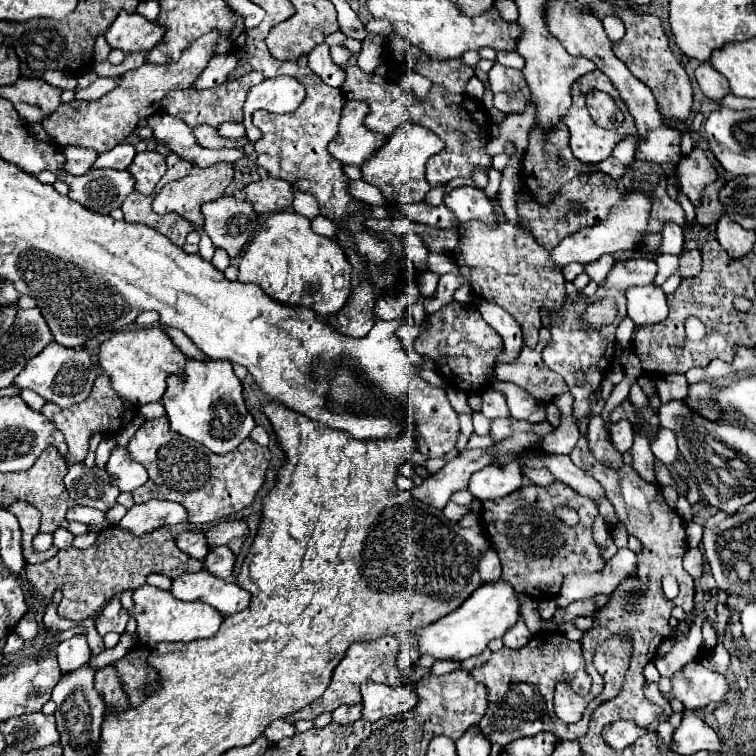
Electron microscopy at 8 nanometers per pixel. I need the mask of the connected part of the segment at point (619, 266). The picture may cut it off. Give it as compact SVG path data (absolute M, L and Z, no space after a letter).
M627 260L615 262L611 274L607 274L605 282L599 286L597 296L611 296L617 300L619 312L617 320L625 318L625 290L635 284L651 284L657 274L657 264L649 260Z

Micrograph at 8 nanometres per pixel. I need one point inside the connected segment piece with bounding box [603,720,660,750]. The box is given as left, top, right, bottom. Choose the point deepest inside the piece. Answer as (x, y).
(620, 734)

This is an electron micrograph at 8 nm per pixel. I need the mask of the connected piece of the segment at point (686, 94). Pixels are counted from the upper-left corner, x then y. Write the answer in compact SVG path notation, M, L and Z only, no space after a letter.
M593 2L591 8L595 8L595 14L599 18L603 18L607 14L615 14L625 22L627 34L617 46L613 46L615 56L619 56L627 64L627 68L631 70L633 76L637 76L645 86L651 88L653 96L657 98L659 112L661 112L667 126L673 126L669 122L685 122L691 114L693 90L691 90L691 82L689 82L687 72L681 68L681 64L677 62L677 58L673 56L673 52L669 48L669 38L661 26L661 20L655 14L639 16L631 10L617 8L609 2Z

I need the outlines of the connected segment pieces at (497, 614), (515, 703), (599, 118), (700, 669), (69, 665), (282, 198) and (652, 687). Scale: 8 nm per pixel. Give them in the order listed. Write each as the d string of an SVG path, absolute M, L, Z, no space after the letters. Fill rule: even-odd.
M505 580L483 582L463 606L439 618L437 624L429 624L427 628L417 632L419 648L421 654L431 654L437 660L445 660L445 658L465 660L469 656L481 654L493 638L503 638L503 634L511 626L515 626L517 620L519 620L519 600L511 584L507 584Z
M543 630L533 636L527 648L519 648L519 652L511 652L501 648L493 652L489 662L481 668L475 668L471 676L485 684L489 690L489 708L479 722L483 734L491 744L507 746L509 742L525 736L535 736L539 732L553 732L561 740L577 740L587 734L587 724L593 710L601 704L597 698L589 702L585 716L575 724L561 722L553 712L553 690L557 682L575 680L579 672L585 672L585 662L581 654L581 644L571 642L561 632Z
M597 92L597 96L587 96L587 110L595 124L604 129L618 128L624 120L615 102L603 92ZM611 116L615 116L615 120L611 120Z
M691 662L683 666L671 678L673 696L687 708L697 710L709 704L723 702L729 692L725 676L707 670L701 662Z
M73 636L71 640L65 640L57 646L57 658L63 672L79 668L79 664L87 662L87 656L91 656L91 650L87 646L85 636Z
M263 178L245 186L243 192L247 194L245 200L253 204L257 214L287 210L293 202L293 188L287 184L287 180L281 178Z
M647 682L645 684L645 695L647 695L647 699L651 700L652 703L664 708L665 712L663 712L663 716L665 718L671 714L670 704L661 696L657 683Z

